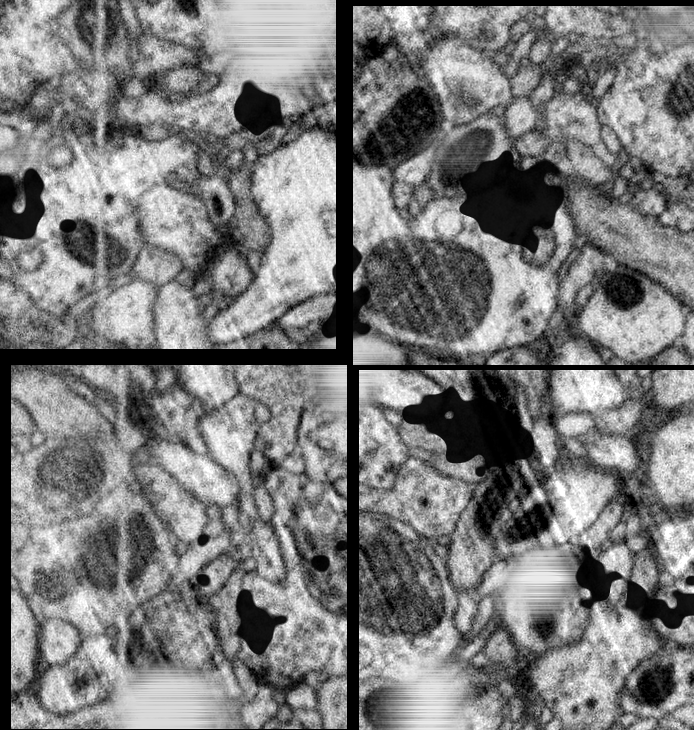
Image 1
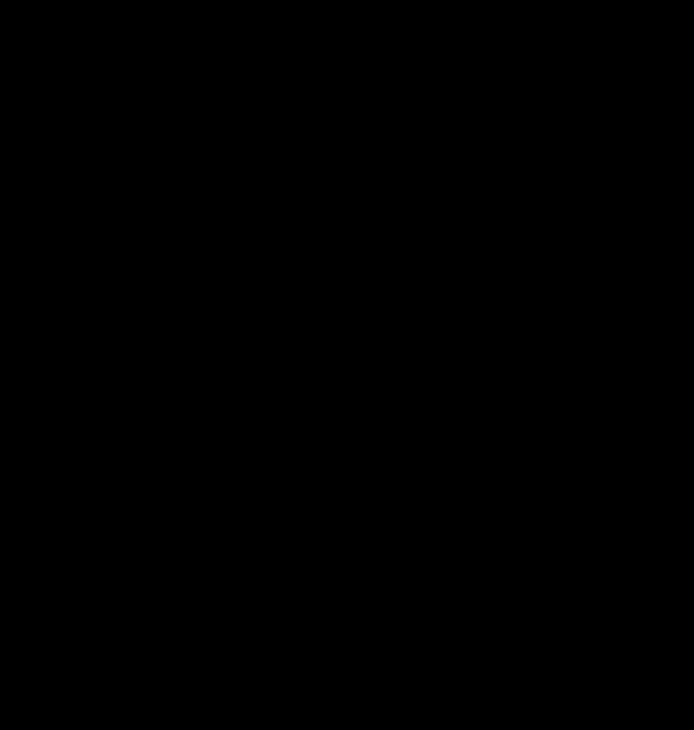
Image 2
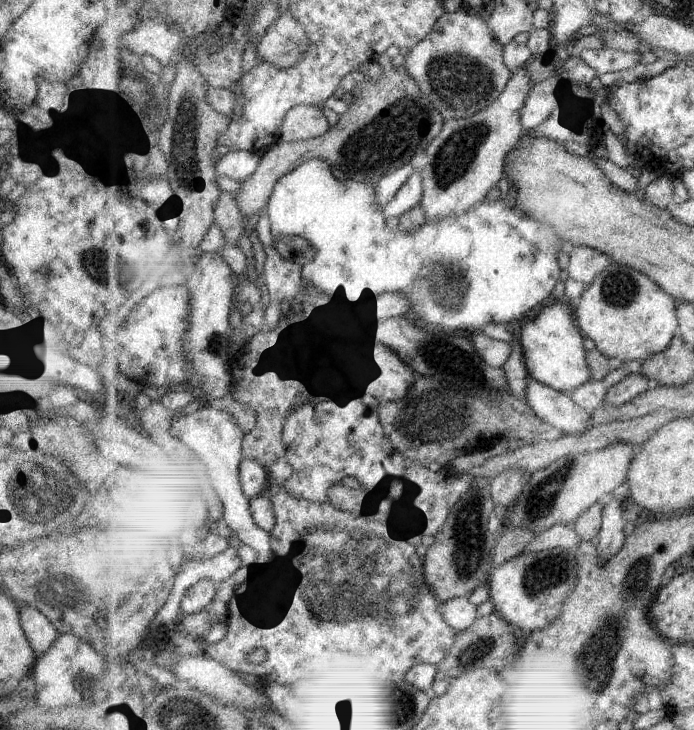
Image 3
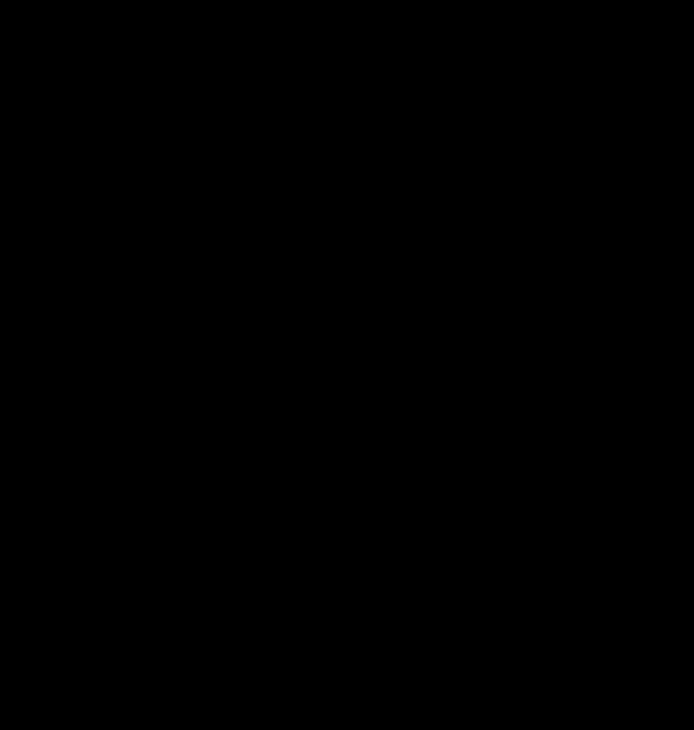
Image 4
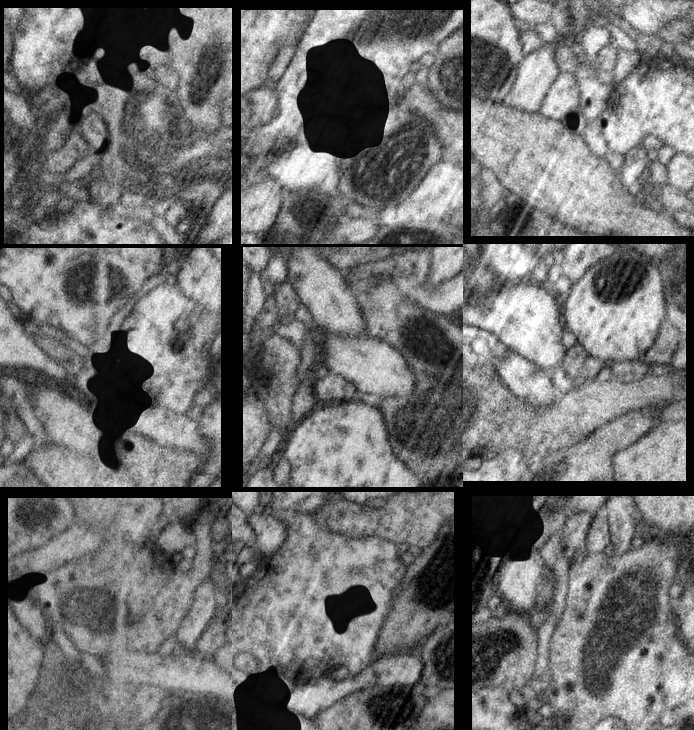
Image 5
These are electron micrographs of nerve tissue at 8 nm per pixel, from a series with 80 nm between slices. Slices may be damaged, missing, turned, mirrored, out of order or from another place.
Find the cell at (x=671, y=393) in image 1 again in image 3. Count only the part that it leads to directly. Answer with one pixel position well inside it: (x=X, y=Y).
(x=679, y=364)

